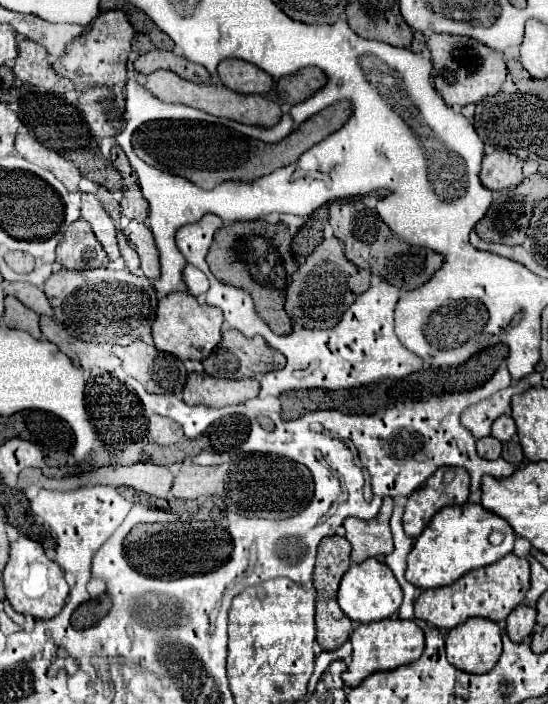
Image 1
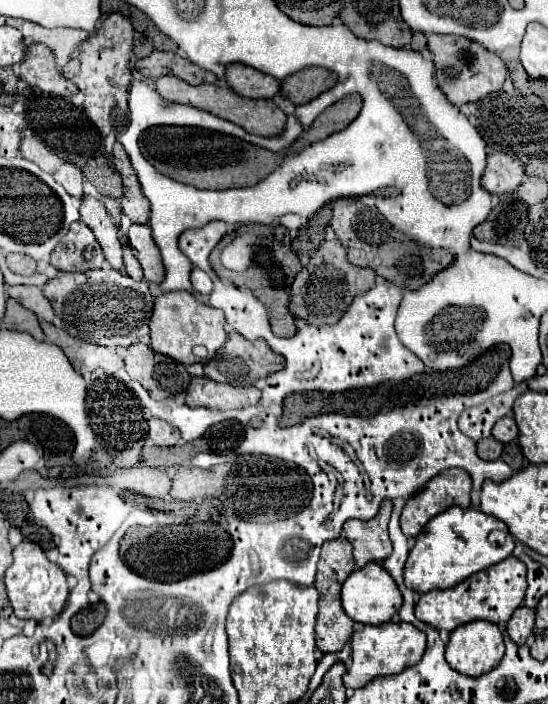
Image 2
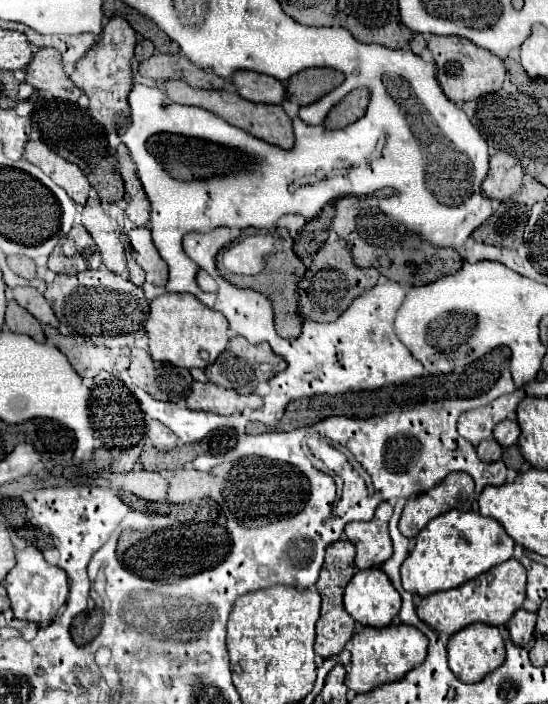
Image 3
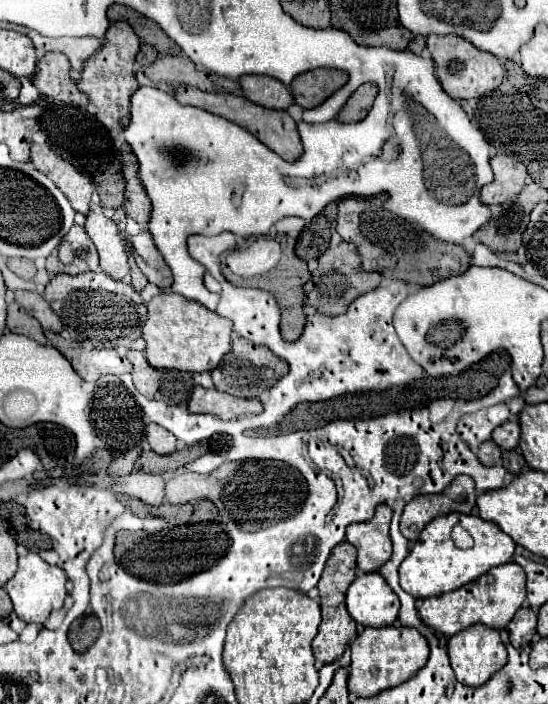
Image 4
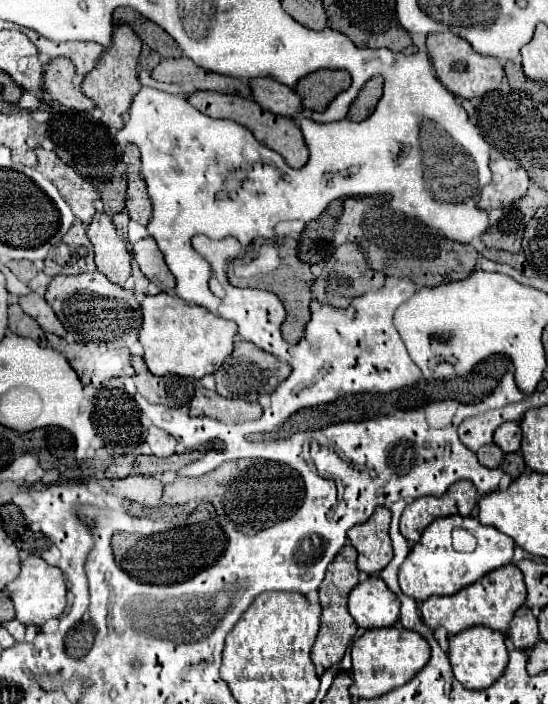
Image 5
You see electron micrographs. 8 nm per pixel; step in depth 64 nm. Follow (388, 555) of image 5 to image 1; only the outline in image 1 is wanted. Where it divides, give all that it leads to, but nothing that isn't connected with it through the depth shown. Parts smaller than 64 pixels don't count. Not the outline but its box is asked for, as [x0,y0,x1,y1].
[346,498,392,562]

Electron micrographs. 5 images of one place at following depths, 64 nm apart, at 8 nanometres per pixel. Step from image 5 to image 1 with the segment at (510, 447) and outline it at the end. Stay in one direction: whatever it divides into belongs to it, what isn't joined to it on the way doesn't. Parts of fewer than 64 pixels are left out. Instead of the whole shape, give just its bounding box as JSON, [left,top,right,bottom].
[492,416,516,442]

